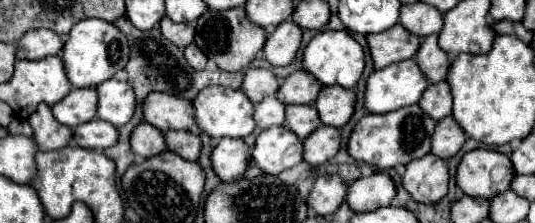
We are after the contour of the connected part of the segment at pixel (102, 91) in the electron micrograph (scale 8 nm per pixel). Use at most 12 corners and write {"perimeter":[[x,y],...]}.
{"perimeter":[[127,82],[99,84],[99,120],[115,128],[131,120],[135,94]]}

